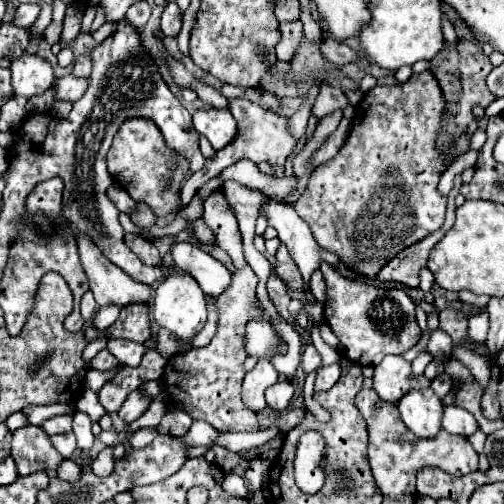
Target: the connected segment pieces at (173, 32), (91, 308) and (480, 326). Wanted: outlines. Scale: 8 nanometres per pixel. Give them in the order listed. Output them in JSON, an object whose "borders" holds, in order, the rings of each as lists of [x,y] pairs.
{"borders":[[[[169,1],[165,11],[163,11],[163,17],[161,17],[161,31],[169,37],[177,37],[179,29],[181,29],[181,9],[175,1]]],[[[87,291],[87,293],[83,295],[83,299],[81,299],[81,317],[89,323],[95,313],[97,313],[97,303],[95,303],[91,291]]],[[[481,309],[479,313],[469,317],[469,337],[483,343],[487,339],[487,331],[489,331],[489,313]]]]}

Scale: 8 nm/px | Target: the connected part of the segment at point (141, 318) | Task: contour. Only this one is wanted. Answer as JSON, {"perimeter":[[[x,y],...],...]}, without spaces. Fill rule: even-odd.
{"perimeter":[[[133,303],[133,305],[123,307],[119,319],[105,331],[95,329],[93,325],[89,325],[85,329],[87,343],[93,343],[101,337],[105,337],[105,339],[123,337],[123,339],[131,339],[137,343],[145,343],[147,339],[153,337],[151,321],[149,321],[149,305],[147,303]]]}

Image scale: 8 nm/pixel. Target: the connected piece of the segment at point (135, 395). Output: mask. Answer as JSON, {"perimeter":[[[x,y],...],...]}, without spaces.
{"perimeter":[[[133,391],[133,393],[129,393],[129,397],[127,397],[127,401],[123,403],[123,407],[119,409],[119,417],[125,421],[125,423],[131,423],[131,421],[135,421],[147,407],[149,407],[149,399],[145,399],[145,397],[141,397],[139,395],[139,391]]]}

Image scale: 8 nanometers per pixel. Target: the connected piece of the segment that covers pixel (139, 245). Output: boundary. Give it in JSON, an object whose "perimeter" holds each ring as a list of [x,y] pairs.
{"perimeter":[[[125,233],[125,245],[131,247],[131,251],[133,251],[143,263],[147,263],[147,265],[159,265],[159,251],[157,251],[157,247],[153,247],[151,243],[147,243],[143,237]]]}

